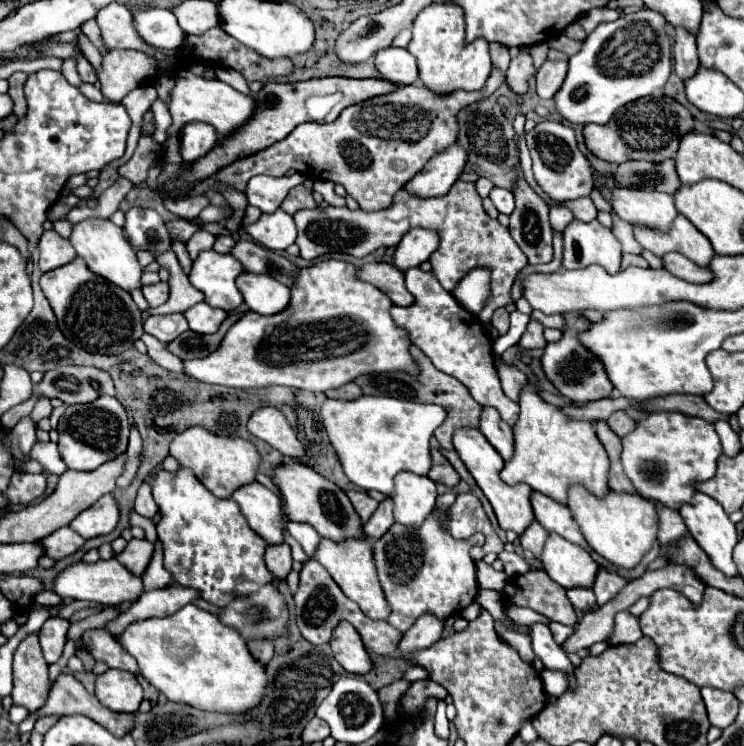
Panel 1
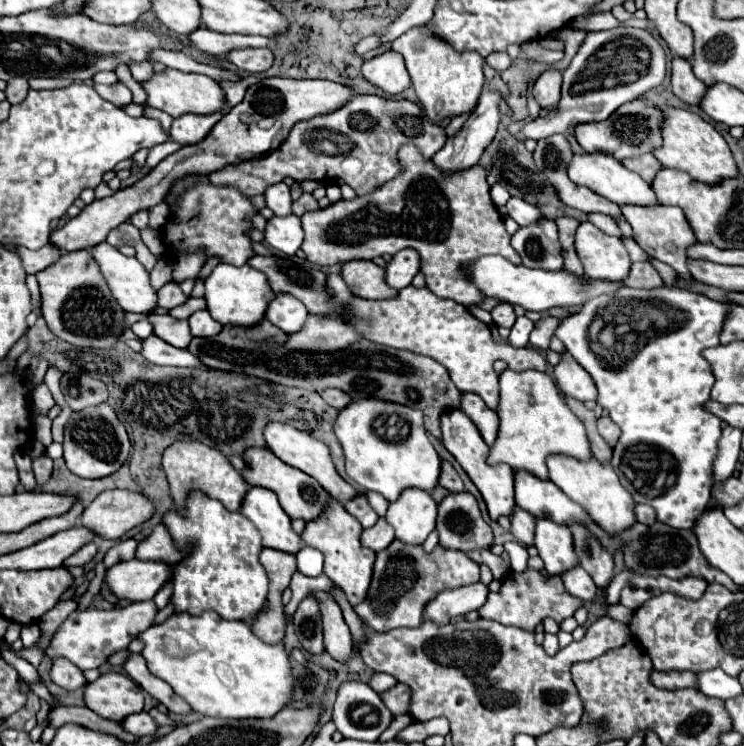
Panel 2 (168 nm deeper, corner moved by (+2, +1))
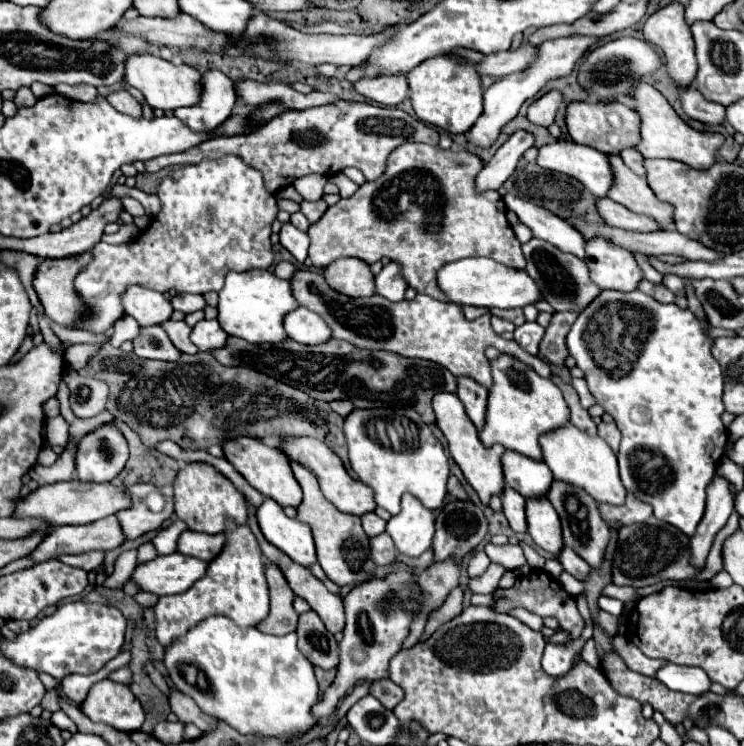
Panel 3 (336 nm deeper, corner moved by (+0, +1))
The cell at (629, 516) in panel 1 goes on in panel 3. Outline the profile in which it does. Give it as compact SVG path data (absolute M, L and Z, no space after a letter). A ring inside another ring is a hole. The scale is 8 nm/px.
M569 422L561 428L541 434L539 444L543 450L543 460L551 468L557 480L573 482L575 486L581 486L597 502L609 502L609 504L625 502L625 488L621 486L619 480L617 456L601 436L591 436Z

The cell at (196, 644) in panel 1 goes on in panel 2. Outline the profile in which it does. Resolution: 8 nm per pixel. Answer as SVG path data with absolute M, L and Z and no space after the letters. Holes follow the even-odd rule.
M203 612L199 616L191 614L171 614L165 622L153 624L139 632L143 642L143 658L153 676L165 680L175 694L179 694L195 712L211 718L271 718L275 716L291 698L291 664L289 656L281 644L265 644L251 632L245 622L225 620L215 612Z

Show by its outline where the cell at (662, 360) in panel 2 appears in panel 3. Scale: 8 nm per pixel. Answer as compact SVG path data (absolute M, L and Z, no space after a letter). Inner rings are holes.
M605 290L595 298L577 318L567 334L569 354L583 370L589 390L613 418L623 434L619 458L621 482L627 490L633 490L637 498L651 504L653 514L677 526L683 534L693 536L697 524L705 514L707 486L713 482L717 460L723 458L727 444L727 428L721 422L723 406L723 374L717 360L711 354L713 340L705 334L701 322L691 310L681 310L677 304L661 304L647 294L635 290L631 294L619 294ZM597 324L593 330L591 326ZM587 330L593 340L587 342ZM611 338L611 340L603 340Z

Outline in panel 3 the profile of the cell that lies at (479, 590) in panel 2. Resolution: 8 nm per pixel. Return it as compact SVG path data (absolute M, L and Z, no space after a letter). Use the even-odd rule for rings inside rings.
M491 562L489 568L485 570L483 576L477 576L477 578L469 578L469 584L467 584L467 590L471 592L477 592L477 594L493 594L501 576L507 572L507 568L503 568L501 564L495 564Z

